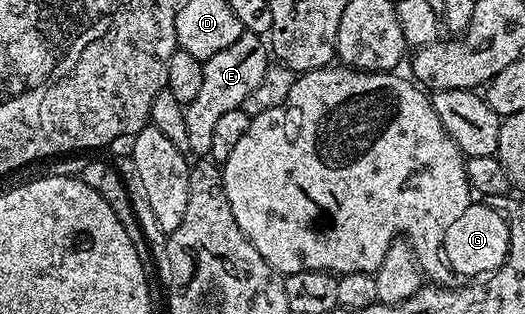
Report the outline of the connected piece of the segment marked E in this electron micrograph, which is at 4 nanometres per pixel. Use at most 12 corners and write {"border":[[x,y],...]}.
{"border":[[260,34],[205,61],[185,106],[188,153],[208,155],[215,123],[270,69]]}

